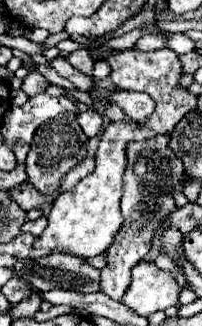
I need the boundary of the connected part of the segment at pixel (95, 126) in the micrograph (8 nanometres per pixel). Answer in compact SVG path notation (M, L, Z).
M89 108L89 110L81 112L77 116L77 122L81 124L81 128L83 128L83 132L85 132L87 138L97 136L101 132L101 128L103 128L103 116L95 108Z

